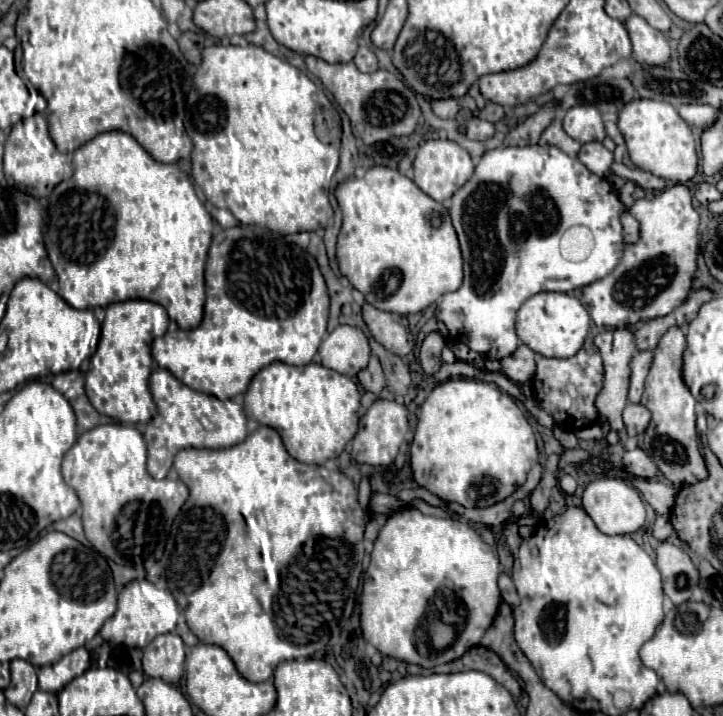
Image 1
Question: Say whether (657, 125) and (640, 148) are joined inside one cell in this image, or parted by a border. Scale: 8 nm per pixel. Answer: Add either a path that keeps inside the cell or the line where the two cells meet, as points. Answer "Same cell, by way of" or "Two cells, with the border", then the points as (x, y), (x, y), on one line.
Same cell, by way of (651, 138)

